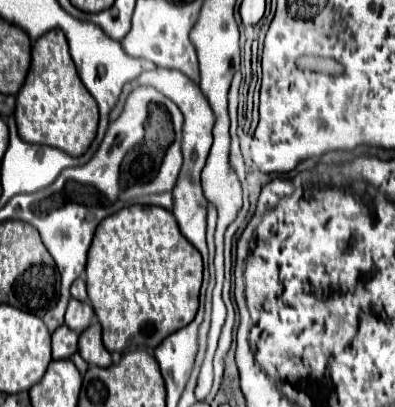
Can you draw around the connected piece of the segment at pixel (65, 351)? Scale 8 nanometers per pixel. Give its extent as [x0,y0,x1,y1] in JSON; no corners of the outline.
[53,325,77,359]

